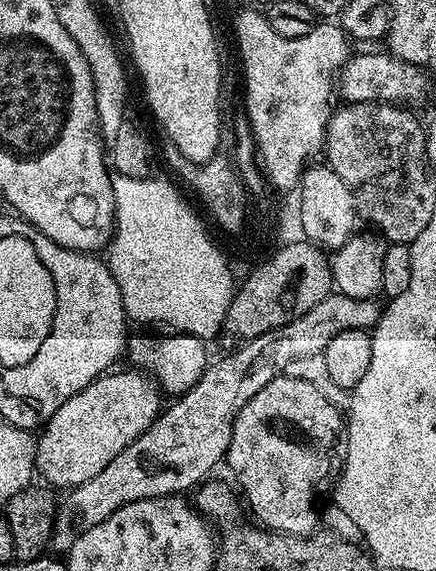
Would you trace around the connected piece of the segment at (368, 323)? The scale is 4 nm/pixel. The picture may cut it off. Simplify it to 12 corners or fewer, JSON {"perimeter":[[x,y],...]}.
{"perimeter":[[333,292],[213,360],[94,479],[69,489],[51,548],[123,505],[180,495],[228,456],[232,424],[292,361],[371,330]]}

